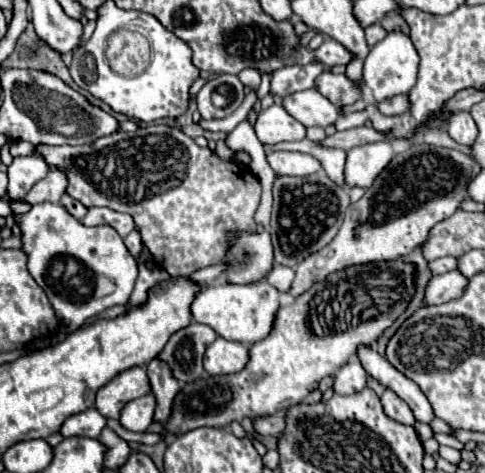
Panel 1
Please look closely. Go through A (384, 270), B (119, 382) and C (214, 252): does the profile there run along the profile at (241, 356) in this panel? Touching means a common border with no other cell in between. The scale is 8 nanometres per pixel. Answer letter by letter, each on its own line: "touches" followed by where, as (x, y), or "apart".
A: touches (231, 372)
B: apart
C: apart

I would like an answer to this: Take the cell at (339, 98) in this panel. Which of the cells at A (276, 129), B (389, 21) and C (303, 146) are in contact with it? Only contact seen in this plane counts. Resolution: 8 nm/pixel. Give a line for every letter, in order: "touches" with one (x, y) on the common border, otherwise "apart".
A: apart
B: apart
C: apart

